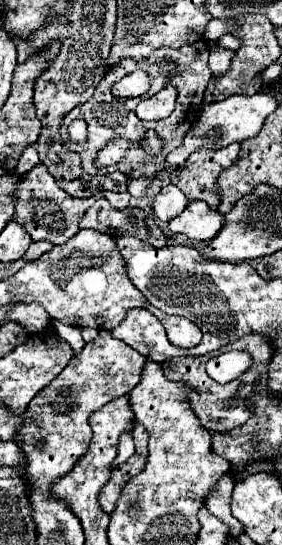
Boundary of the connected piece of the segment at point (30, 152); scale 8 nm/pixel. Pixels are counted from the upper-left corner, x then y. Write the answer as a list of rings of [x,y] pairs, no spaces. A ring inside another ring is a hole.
[[[24,147],[22,155],[20,155],[20,159],[18,159],[18,165],[16,165],[16,173],[22,175],[24,171],[28,171],[28,167],[36,167],[38,161],[40,161],[40,159],[38,159],[36,147]]]

